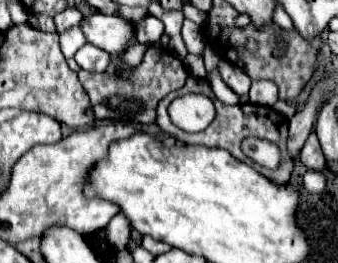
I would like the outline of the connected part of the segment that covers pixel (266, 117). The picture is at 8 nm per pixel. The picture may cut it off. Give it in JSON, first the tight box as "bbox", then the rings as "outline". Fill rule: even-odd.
{"bbox":[157,76,293,184],"outline":[[[189,76],[187,82],[185,82],[185,86],[183,86],[179,92],[171,92],[171,96],[165,96],[165,98],[159,102],[159,106],[157,106],[157,126],[159,126],[163,132],[169,134],[169,136],[173,136],[173,138],[177,138],[177,140],[181,140],[181,142],[185,142],[185,144],[199,144],[199,146],[207,146],[207,148],[217,148],[217,146],[219,146],[219,148],[223,148],[223,150],[229,150],[237,160],[249,164],[251,168],[259,170],[263,176],[267,176],[267,178],[271,178],[271,180],[275,180],[275,182],[279,182],[279,184],[287,182],[289,176],[291,176],[291,170],[293,170],[293,160],[287,156],[287,148],[285,148],[285,142],[287,142],[287,124],[289,124],[287,118],[281,116],[281,114],[277,114],[277,112],[275,112],[273,108],[269,108],[269,106],[259,106],[259,104],[225,106],[223,102],[219,102],[219,100],[213,96],[213,92],[211,92],[211,88],[209,88],[209,82],[207,82],[205,78],[195,78],[195,76]],[[191,92],[209,96],[209,98],[215,102],[215,108],[217,108],[217,116],[215,116],[215,120],[209,124],[209,128],[203,130],[203,132],[197,132],[197,134],[181,132],[181,130],[171,122],[168,114],[168,107],[169,104],[171,104],[171,100],[175,100],[175,98],[179,98],[179,96],[185,96],[185,94],[191,94]],[[249,136],[255,136],[255,138],[261,138],[261,140],[269,140],[269,142],[273,142],[273,144],[279,146],[281,156],[283,156],[279,168],[275,168],[275,170],[263,168],[263,166],[255,164],[251,158],[247,158],[247,156],[241,152],[241,142],[243,142],[243,138],[249,138]]]}

